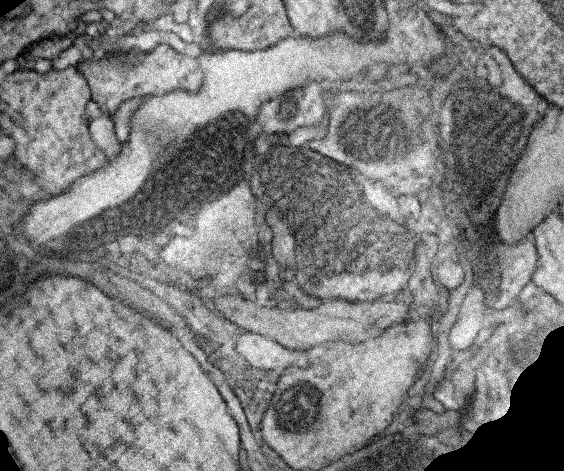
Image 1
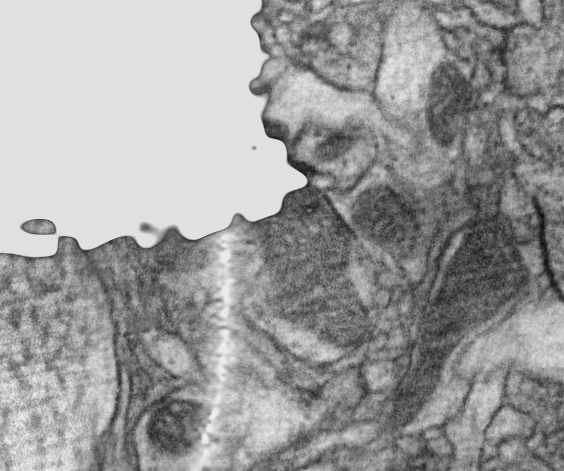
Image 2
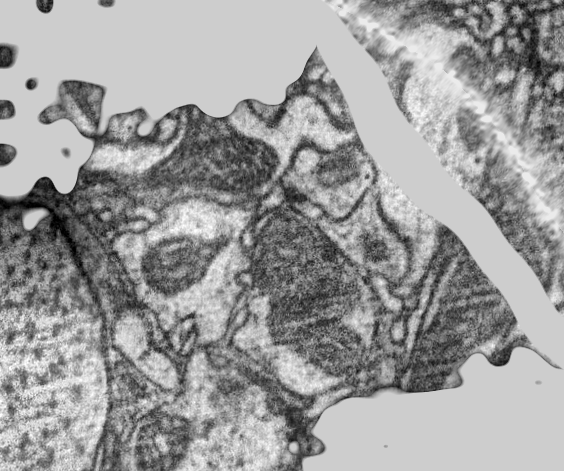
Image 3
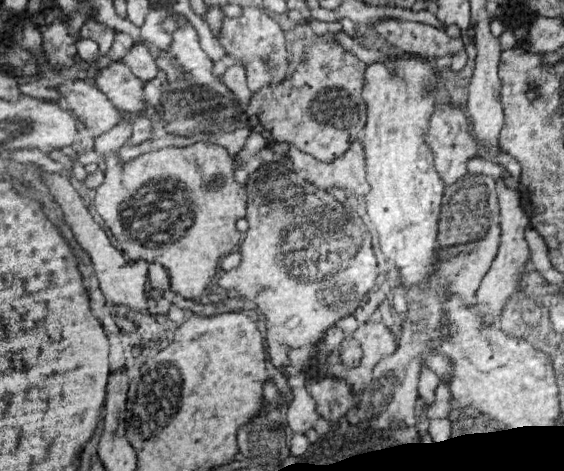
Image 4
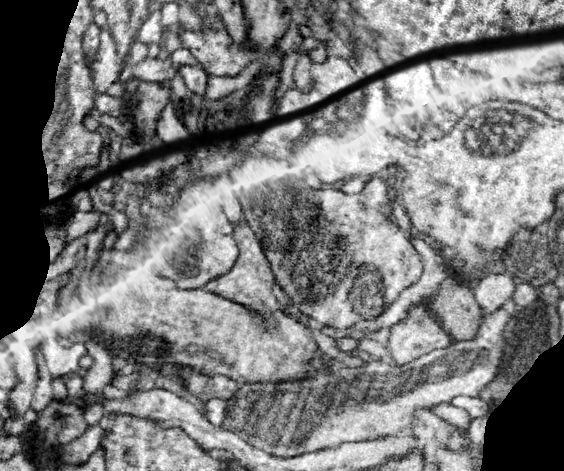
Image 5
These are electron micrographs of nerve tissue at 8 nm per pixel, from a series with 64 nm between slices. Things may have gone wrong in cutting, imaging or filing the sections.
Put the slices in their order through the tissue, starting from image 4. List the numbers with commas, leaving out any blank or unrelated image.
4, 5, 3, 2, 1

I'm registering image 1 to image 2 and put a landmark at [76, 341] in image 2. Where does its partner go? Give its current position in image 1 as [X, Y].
[168, 391]

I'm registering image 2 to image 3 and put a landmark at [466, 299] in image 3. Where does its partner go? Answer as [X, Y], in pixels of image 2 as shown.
[472, 271]

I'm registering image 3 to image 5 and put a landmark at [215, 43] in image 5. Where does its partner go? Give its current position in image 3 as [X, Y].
[129, 122]

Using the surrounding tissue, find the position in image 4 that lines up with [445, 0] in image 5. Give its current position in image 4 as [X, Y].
[12, 290]

